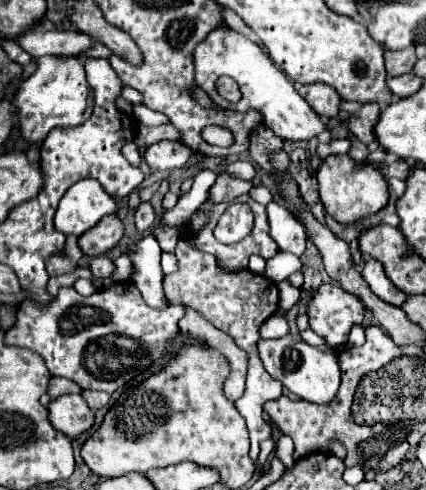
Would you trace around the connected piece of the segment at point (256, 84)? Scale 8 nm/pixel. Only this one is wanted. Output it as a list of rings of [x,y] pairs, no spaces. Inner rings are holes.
[[[220,25],[206,35],[202,45],[196,45],[192,57],[194,57],[194,69],[196,69],[196,85],[204,89],[220,109],[234,109],[242,113],[254,109],[262,115],[262,121],[268,129],[272,129],[278,137],[290,139],[290,141],[312,139],[326,129],[320,117],[298,95],[292,81],[270,61],[270,57],[260,49],[260,45],[250,41],[244,33],[238,33],[226,25]],[[222,75],[232,77],[242,91],[242,99],[234,105],[216,93],[214,83]]]

